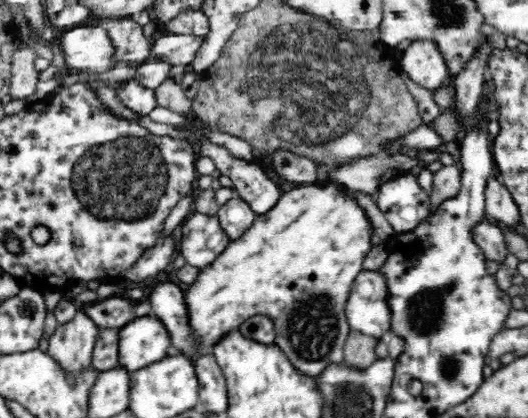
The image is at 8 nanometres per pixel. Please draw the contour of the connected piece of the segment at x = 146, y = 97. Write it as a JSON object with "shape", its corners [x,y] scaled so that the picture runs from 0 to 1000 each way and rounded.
{"shape":[[[254,187],[233,199],[214,203],[225,246],[261,273],[282,273],[295,251],[294,225],[288,213],[261,201]]]}

